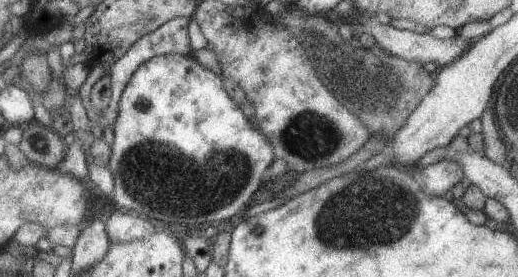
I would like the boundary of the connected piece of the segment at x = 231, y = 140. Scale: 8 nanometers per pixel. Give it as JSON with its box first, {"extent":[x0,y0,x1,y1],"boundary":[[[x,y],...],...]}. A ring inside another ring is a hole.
{"extent":[106,54,274,225],"boundary":[[[164,54],[150,58],[141,63],[130,76],[126,87],[122,90],[119,99],[119,112],[112,127],[113,144],[110,149],[106,167],[112,172],[114,182],[114,193],[111,199],[117,207],[124,207],[131,213],[146,216],[150,219],[160,219],[164,223],[178,223],[178,225],[200,225],[202,223],[214,223],[232,217],[238,210],[247,205],[250,195],[259,186],[263,172],[270,166],[274,159],[274,152],[270,144],[263,138],[260,131],[250,128],[250,123],[244,118],[240,107],[236,106],[228,97],[220,75],[200,66],[193,56],[182,56],[180,54]]]}

